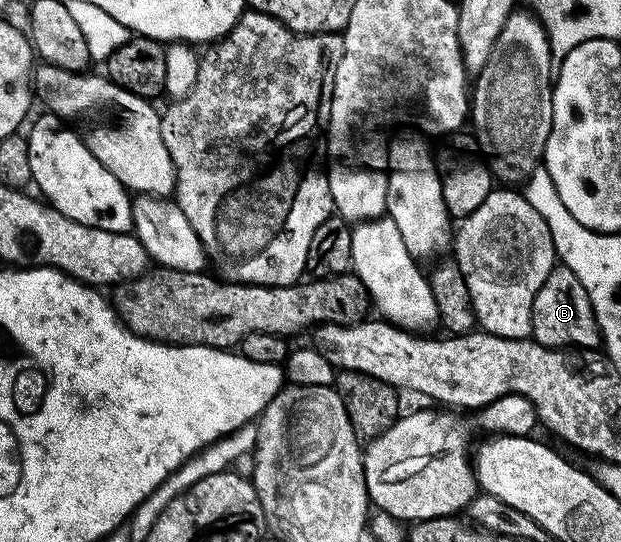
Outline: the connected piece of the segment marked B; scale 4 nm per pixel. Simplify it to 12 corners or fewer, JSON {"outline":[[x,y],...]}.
{"outline":[[551,269],[534,299],[531,336],[546,348],[594,349],[590,294]]}

